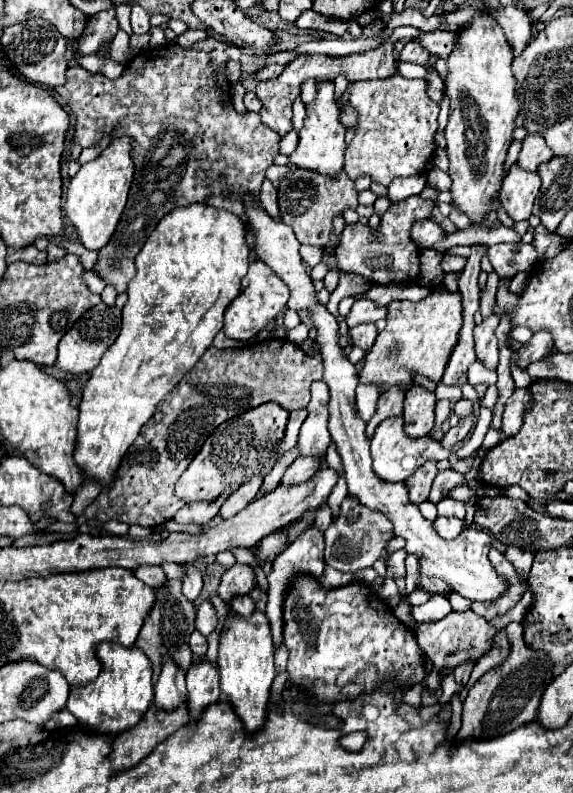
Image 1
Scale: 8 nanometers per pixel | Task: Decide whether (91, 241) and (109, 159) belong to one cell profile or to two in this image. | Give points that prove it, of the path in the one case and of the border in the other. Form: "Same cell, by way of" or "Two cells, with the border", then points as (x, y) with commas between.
Same cell, by way of (95, 217)

